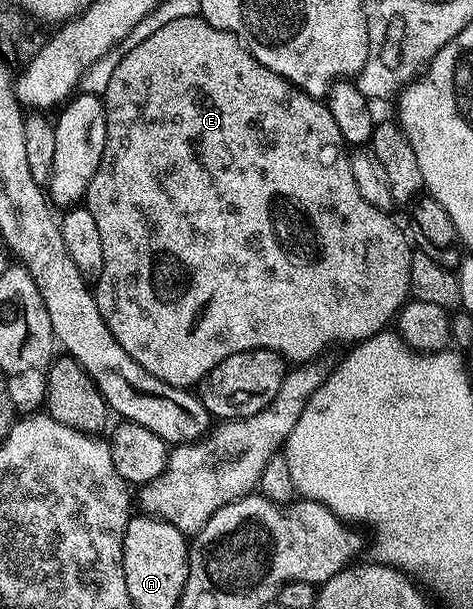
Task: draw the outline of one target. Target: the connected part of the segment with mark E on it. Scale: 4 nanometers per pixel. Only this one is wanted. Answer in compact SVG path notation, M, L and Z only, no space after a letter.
M186 16L186 18L184 18L184 19L179 19L179 20L172 20L172 21L170 21L170 22L169 22L169 24L167 24L167 25L165 25L165 28L160 28L160 29L158 29L158 31L157 31L157 32L154 32L154 33L153 33L153 36L151 36L151 37L149 37L149 39L147 39L147 40L144 40L144 41L142 41L142 42L141 42L141 44L137 44L137 46L136 46L136 47L135 47L135 48L133 48L133 50L132 50L132 51L130 51L130 52L128 52L128 54L124 54L124 55L122 55L122 58L121 58L121 60L120 60L120 63L119 63L119 64L117 64L117 68L115 68L115 69L114 69L114 71L113 71L113 74L112 74L112 75L111 75L111 77L110 77L110 79L109 79L109 86L108 86L108 87L107 87L107 88L105 88L105 90L104 90L104 92L103 92L103 94L102 94L102 95L101 95L101 97L102 97L102 100L103 100L103 107L104 107L104 108L105 108L105 152L101 152L101 164L97 164L97 172L93 172L93 180L89 180L89 188L88 188L88 189L87 189L87 197L86 197L86 199L85 199L85 205L86 205L86 208L87 208L87 210L88 210L88 211L89 211L89 212L93 212L93 221L95 221L95 222L96 222L96 224L97 224L97 232L101 232L101 245L102 245L102 250L103 250L103 254L104 254L104 256L105 256L105 264L104 264L104 265L103 265L103 267L102 267L102 268L101 268L101 272L100 272L100 273L99 273L99 274L98 274L98 276L97 276L97 281L96 281L96 282L99 282L99 283L97 283L97 284L96 284L96 283L94 283L94 286L93 286L93 293L94 293L94 296L95 296L95 299L96 299L96 300L97 300L97 308L101 308L101 316L102 316L102 317L103 317L103 319L104 319L104 320L105 320L105 324L109 324L109 332L113 332L113 336L117 336L117 344L121 344L121 348L125 348L125 352L129 352L129 356L133 356L133 360L137 360L137 364L141 364L141 368L145 368L145 372L149 372L149 373L150 373L150 374L152 374L152 375L153 375L153 376L157 376L157 380L165 380L165 384L169 384L169 385L170 385L170 386L181 386L181 387L184 387L184 388L191 388L191 387L194 387L194 386L195 386L195 385L196 385L196 384L198 384L198 383L200 383L200 382L202 382L202 381L203 381L203 379L204 379L204 378L206 378L206 376L207 376L207 373L208 373L208 372L209 372L209 371L211 371L211 370L212 370L212 368L214 368L214 367L215 367L215 366L216 366L216 365L217 365L217 364L221 364L221 360L225 360L225 356L233 356L233 355L234 355L234 354L236 354L236 353L237 353L237 352L245 352L245 351L246 351L246 350L271 350L271 351L273 351L273 352L274 352L274 354L278 354L278 355L279 355L279 357L280 357L280 358L281 358L281 359L282 359L282 360L283 360L283 362L284 362L284 363L287 363L287 364L311 364L311 363L314 363L314 362L315 362L315 361L316 361L316 359L315 359L315 357L317 357L317 356L318 356L318 354L323 354L323 353L325 353L325 352L326 352L326 350L327 350L327 349L329 349L329 348L330 348L330 346L339 346L339 345L341 345L341 344L342 344L342 342L347 342L347 343L346 343L346 344L358 344L358 343L361 343L361 342L364 342L364 341L365 341L365 339L367 339L367 338L372 338L372 337L373 337L373 336L374 336L374 334L381 334L381 333L384 333L384 331L386 331L386 330L387 330L387 329L388 329L388 326L387 326L387 321L389 321L389 320L390 320L390 318L391 318L391 321L392 321L392 319L394 319L394 318L395 318L395 317L396 317L396 315L398 315L398 313L399 313L399 311L400 311L400 310L402 310L402 308L403 308L403 303L404 303L404 302L406 302L406 301L408 301L408 298L409 298L409 295L410 295L410 293L411 293L411 281L410 281L410 280L409 280L409 264L410 264L410 263L411 263L411 252L412 252L412 247L411 247L411 246L410 246L410 245L409 245L409 242L408 242L408 239L407 239L407 238L406 238L406 237L405 237L405 234L404 234L404 238L405 238L405 239L403 239L403 234L402 234L402 232L401 232L401 231L399 231L399 230L398 230L398 228L397 228L397 227L395 227L395 222L394 222L394 220L393 220L393 219L391 219L391 216L390 216L390 215L389 215L389 214L388 214L388 213L387 213L387 212L386 212L386 211L383 211L383 210L378 210L378 209L377 209L377 208L373 208L373 204L369 204L369 200L365 200L365 196L361 196L361 192L360 192L360 191L359 191L359 190L358 190L358 189L357 189L357 184L356 184L356 183L355 183L355 182L354 182L354 180L353 180L353 168L352 168L352 167L351 167L351 160L350 160L350 157L349 157L349 146L348 146L348 145L347 145L347 143L345 143L345 142L344 142L344 141L343 141L343 138L342 138L342 136L341 136L341 131L340 131L340 129L339 129L339 128L337 128L337 123L336 123L336 121L335 121L335 120L333 120L333 113L331 113L331 112L330 112L330 108L329 108L329 106L328 106L328 103L327 103L327 102L326 102L326 101L323 101L323 100L320 100L320 99L318 99L318 98L310 98L310 97L309 97L309 95L308 95L308 94L306 94L306 93L304 93L304 91L303 91L303 90L298 90L298 89L297 89L297 88L296 88L296 86L293 86L293 85L291 85L291 83L290 83L290 82L287 82L287 81L285 81L285 80L284 80L284 78L283 78L283 77L281 77L281 75L279 75L279 74L274 74L274 73L273 73L273 71L271 71L271 70L270 70L270 69L269 69L269 68L265 68L265 67L264 67L264 66L263 66L263 65L262 65L262 64L261 64L261 63L259 63L259 61L257 61L257 60L256 60L256 59L255 59L255 58L254 58L254 56L252 56L252 54L250 54L250 53L249 53L249 51L248 51L248 50L247 50L247 49L246 49L246 48L245 48L245 47L243 47L243 44L242 44L242 42L240 42L240 41L239 41L239 38L238 38L238 37L237 37L237 36L236 36L236 35L235 35L235 34L230 34L230 33L229 33L229 32L225 32L225 31L224 31L224 30L222 30L222 29L221 29L221 28L213 28L213 27L212 27L212 26L211 26L211 25L210 25L210 24L209 24L209 23L207 23L207 21L206 21L206 20L204 20L204 19L203 19L203 17L202 17L202 16L198 16L198 17L195 17L195 16Z

